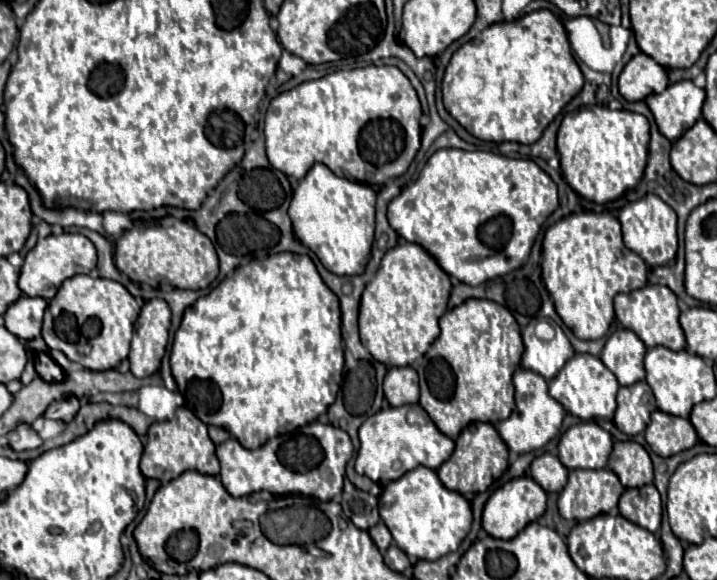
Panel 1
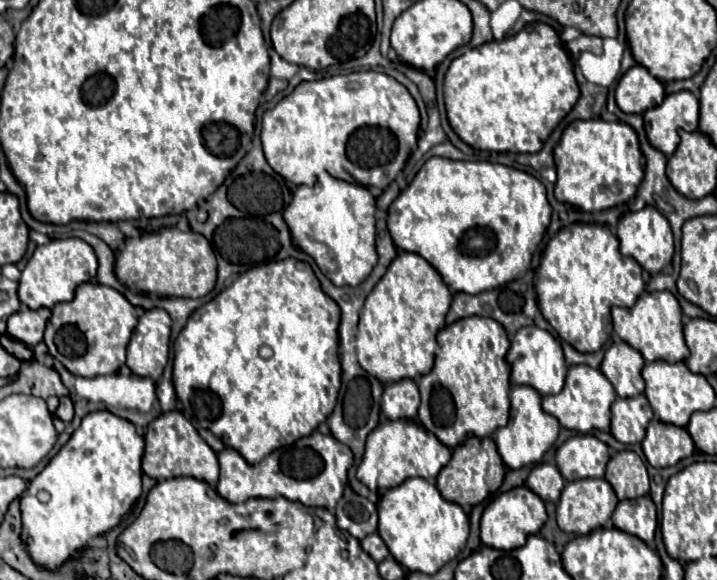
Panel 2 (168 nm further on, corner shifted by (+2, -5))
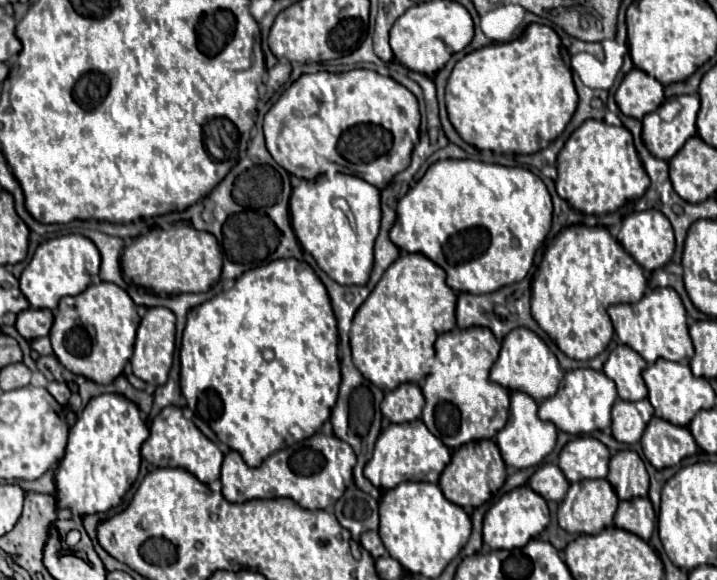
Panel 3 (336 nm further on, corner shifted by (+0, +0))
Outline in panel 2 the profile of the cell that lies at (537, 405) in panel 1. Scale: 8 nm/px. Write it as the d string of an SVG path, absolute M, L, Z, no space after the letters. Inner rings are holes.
M520 385L520 387L514 387L510 391L510 421L508 421L506 427L498 429L496 435L494 435L496 447L500 451L500 457L504 459L504 465L508 469L520 469L524 465L540 463L544 453L558 439L560 423L558 423L556 417L552 417L552 415L542 411L540 401L542 401L542 397L532 387Z

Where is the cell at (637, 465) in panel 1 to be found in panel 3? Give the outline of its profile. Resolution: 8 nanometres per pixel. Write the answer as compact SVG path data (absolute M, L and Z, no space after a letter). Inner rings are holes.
M632 450L616 452L610 458L610 470L608 470L608 482L614 486L614 492L620 500L630 500L636 496L646 498L648 496L648 472L642 462L642 458Z

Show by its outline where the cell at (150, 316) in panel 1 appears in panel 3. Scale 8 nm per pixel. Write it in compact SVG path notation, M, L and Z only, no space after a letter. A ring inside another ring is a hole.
M148 308L146 316L142 318L140 326L138 326L138 336L136 336L136 350L132 354L132 372L142 378L144 382L150 382L154 386L164 384L172 366L172 356L174 356L174 344L176 344L176 336L174 336L174 314L168 308Z

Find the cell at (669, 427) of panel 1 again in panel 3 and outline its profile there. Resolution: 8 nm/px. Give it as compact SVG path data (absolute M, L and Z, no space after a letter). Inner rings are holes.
M652 418L642 434L642 450L654 468L678 464L682 458L692 456L698 446L686 426L670 424L662 418Z

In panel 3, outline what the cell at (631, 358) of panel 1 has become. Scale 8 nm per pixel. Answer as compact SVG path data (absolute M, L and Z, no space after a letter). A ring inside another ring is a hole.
M618 344L608 360L604 362L604 374L616 382L618 396L622 400L642 400L648 394L648 388L642 380L642 370L648 362L626 344Z

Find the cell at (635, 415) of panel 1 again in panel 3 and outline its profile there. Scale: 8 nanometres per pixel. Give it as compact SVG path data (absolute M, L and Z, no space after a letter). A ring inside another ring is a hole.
M648 398L638 402L616 400L612 406L612 436L618 442L634 444L642 438L644 428L654 416L654 408Z

